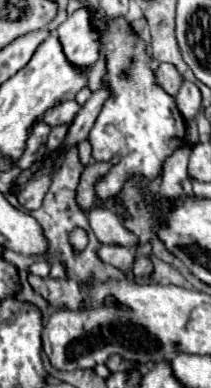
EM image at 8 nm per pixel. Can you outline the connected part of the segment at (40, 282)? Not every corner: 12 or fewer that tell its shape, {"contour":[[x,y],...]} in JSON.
{"contour":[[28,274],[28,282],[52,306],[82,306],[76,278]]}

